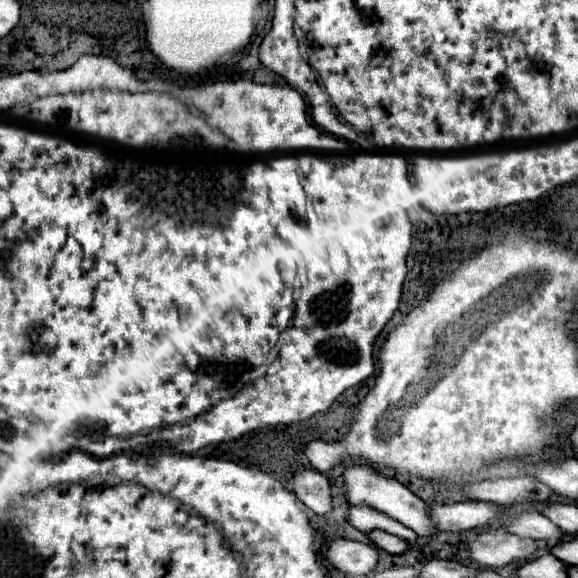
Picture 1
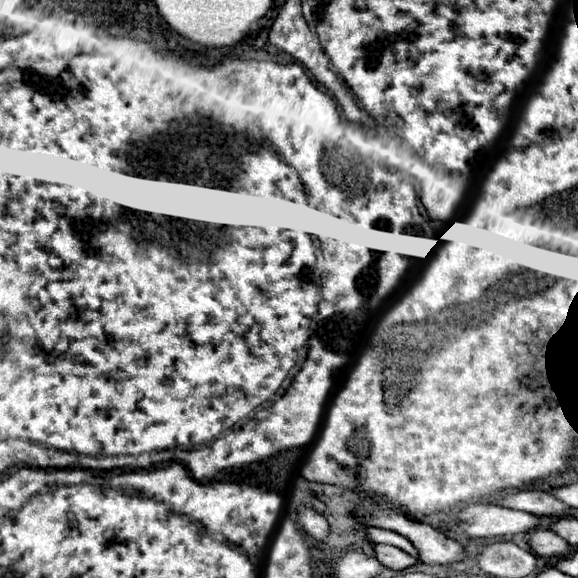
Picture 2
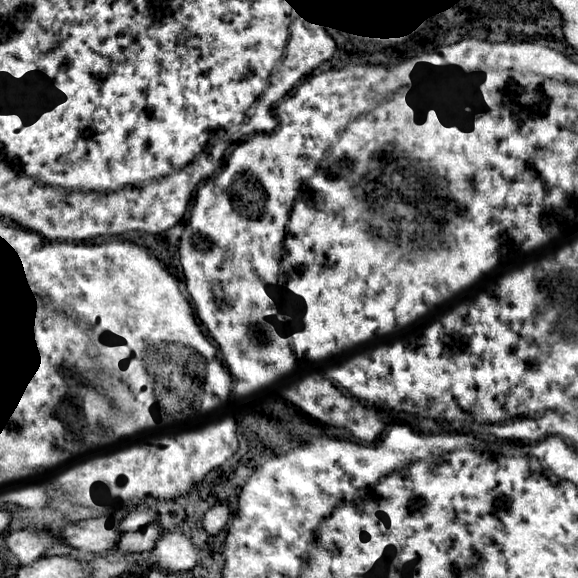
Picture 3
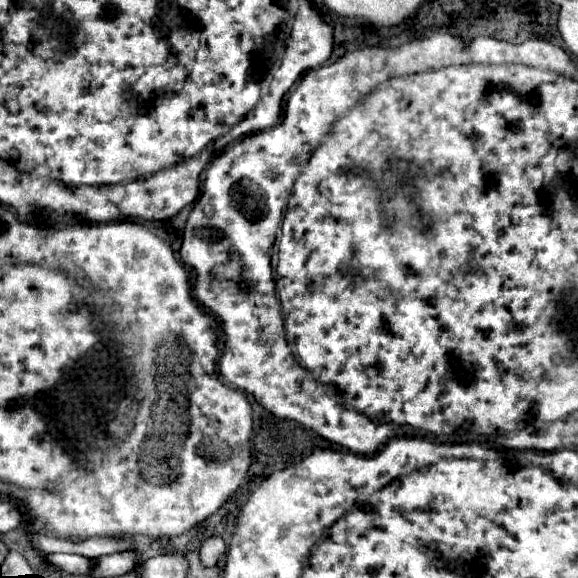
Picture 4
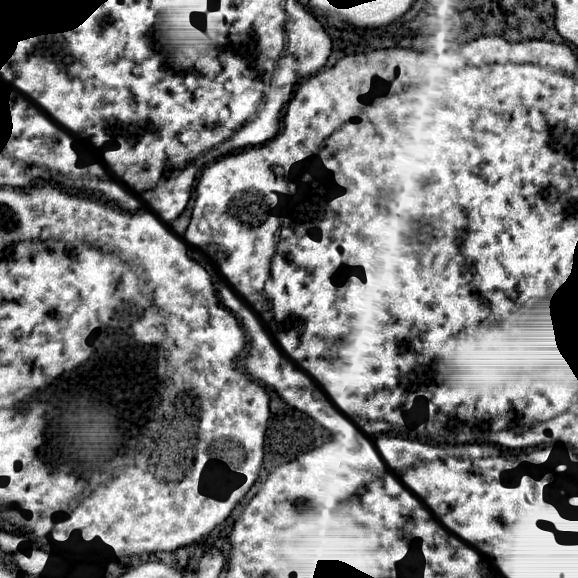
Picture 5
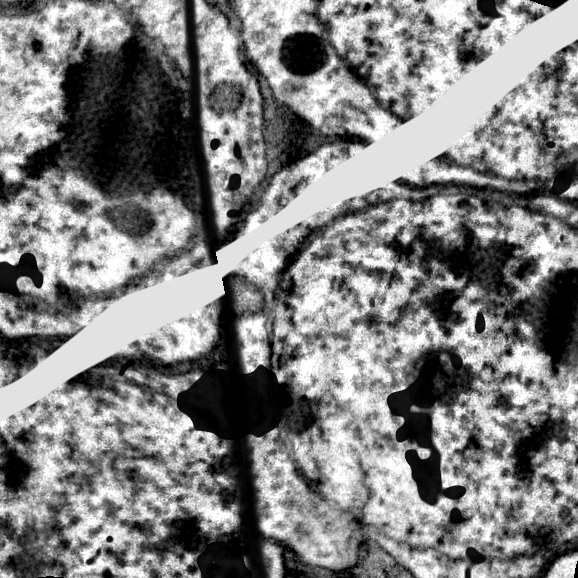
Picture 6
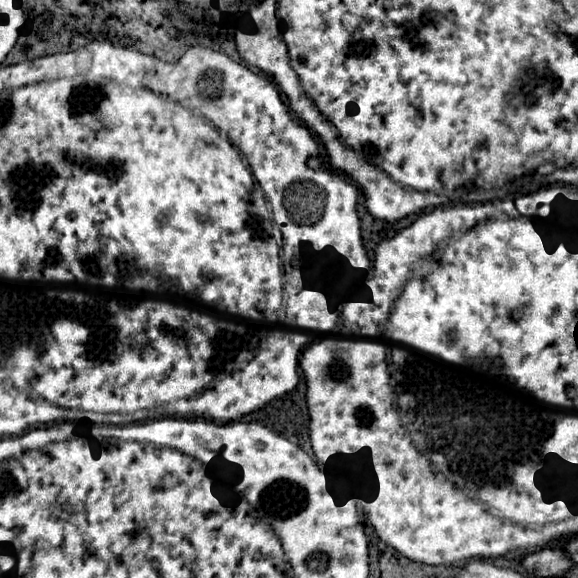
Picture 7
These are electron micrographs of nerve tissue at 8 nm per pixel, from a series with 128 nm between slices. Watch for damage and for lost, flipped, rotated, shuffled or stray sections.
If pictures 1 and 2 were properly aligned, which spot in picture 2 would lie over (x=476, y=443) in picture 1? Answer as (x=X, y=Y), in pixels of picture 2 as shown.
(x=461, y=450)

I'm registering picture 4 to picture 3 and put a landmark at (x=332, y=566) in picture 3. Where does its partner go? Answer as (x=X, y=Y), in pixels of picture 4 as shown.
(x=337, y=576)

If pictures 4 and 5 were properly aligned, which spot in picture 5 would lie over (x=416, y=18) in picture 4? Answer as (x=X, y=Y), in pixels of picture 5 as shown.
(x=412, y=27)

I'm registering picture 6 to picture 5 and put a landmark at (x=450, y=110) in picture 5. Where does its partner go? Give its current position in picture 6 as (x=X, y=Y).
(x=416, y=506)

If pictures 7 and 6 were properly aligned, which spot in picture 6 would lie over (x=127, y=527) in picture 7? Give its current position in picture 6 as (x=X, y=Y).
(x=468, y=61)

